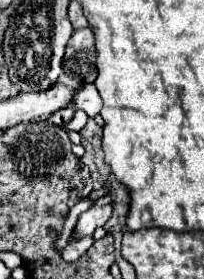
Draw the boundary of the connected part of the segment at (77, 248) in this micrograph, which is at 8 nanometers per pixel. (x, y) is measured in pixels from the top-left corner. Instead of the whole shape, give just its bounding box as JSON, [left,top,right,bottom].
[62,237,94,263]

